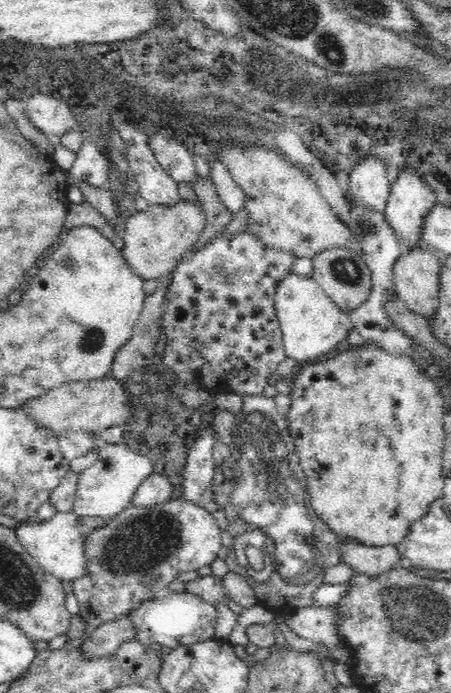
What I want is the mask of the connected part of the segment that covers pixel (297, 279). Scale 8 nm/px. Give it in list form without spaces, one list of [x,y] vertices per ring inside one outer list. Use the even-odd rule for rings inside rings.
[[[294,271],[278,281],[275,310],[287,357],[296,363],[311,362],[336,353],[345,346],[347,330],[354,327],[312,277]]]

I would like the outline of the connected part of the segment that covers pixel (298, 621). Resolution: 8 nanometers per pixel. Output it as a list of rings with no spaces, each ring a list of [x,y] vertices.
[[[331,606],[296,607],[287,612],[285,623],[296,636],[300,636],[304,640],[317,644],[324,642],[336,660],[348,665],[351,650],[348,650],[345,642],[337,635],[335,614],[333,614]]]

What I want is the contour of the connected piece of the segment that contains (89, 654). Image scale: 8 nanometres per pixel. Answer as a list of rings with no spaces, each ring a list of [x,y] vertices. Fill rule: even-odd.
[[[127,617],[95,626],[79,644],[79,654],[83,660],[98,660],[113,655],[120,644],[133,639],[135,630]]]

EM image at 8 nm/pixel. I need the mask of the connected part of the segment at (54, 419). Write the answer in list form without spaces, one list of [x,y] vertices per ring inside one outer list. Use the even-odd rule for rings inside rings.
[[[105,378],[58,385],[45,395],[23,401],[15,410],[26,414],[38,428],[51,430],[58,438],[64,432],[98,433],[104,428],[124,424],[130,414],[127,393],[120,387],[120,381]]]

